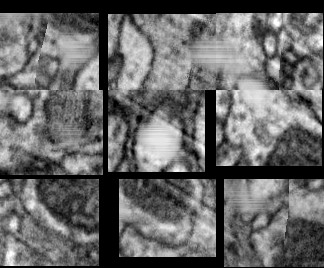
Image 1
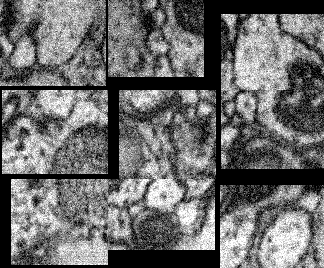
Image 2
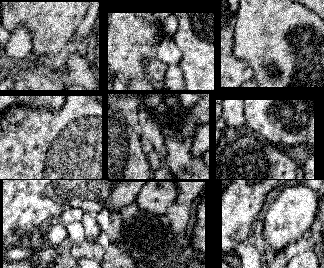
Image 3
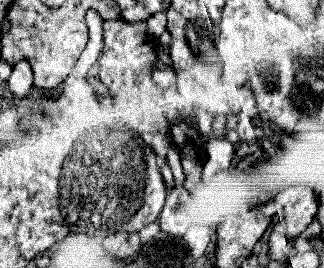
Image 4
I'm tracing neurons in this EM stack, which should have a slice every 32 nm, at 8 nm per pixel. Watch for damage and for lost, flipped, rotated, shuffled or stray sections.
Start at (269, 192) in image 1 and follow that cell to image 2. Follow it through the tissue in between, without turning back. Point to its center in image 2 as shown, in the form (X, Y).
(133, 53)

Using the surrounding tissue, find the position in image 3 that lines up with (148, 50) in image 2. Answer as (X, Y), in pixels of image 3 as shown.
(160, 58)

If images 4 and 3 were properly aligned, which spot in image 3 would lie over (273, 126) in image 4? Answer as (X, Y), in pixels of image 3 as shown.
(260, 133)

